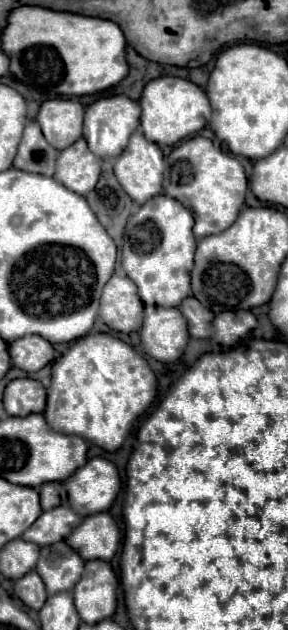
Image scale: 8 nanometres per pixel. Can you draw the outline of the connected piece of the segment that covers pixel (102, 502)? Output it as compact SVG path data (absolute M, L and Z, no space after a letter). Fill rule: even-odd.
M93 457L65 481L65 489L69 493L69 507L85 517L109 511L121 489L121 481L111 461Z

